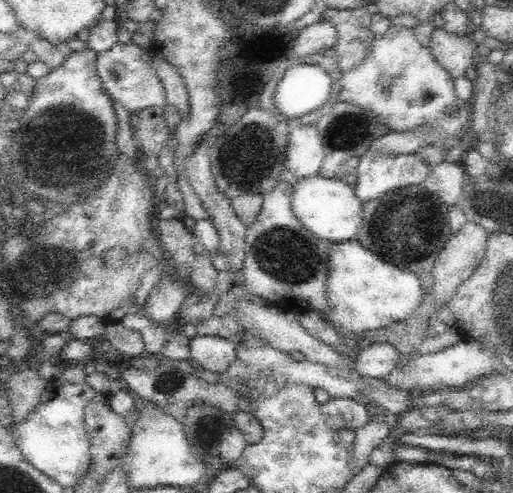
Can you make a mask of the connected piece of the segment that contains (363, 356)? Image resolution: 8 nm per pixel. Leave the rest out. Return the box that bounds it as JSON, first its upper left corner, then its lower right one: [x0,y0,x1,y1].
[354,343,400,379]

